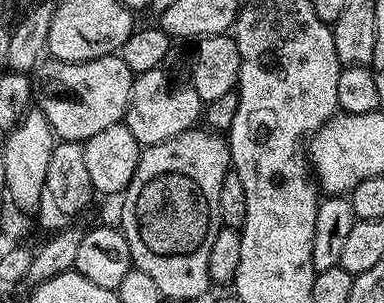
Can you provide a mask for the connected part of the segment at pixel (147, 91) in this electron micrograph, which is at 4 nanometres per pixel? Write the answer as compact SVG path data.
M157 67L145 71L134 80L134 88L130 94L130 110L126 112L124 122L142 145L163 143L182 135L195 126L194 121L201 115L204 107L204 100L194 86L177 87L164 72L162 67Z

